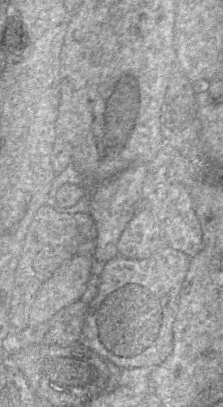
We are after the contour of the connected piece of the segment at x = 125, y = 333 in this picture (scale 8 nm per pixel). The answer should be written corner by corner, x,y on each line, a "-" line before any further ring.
170,245
144,259
117,255
100,274
98,294
89,303
78,343
112,361
119,368
161,364
173,349
172,328
180,292
195,254

